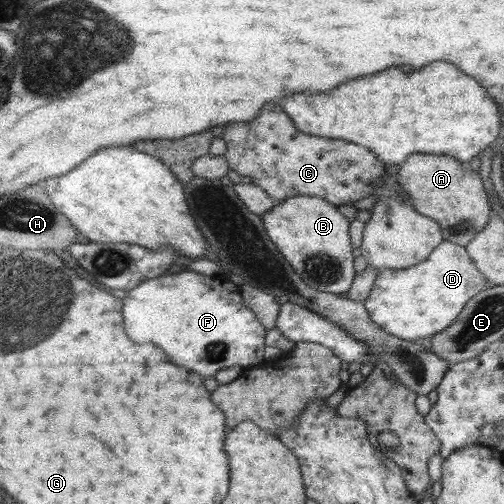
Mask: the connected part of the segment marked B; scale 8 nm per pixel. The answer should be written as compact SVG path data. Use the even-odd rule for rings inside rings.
M294 196L275 204L262 220L270 240L305 284L320 292L342 295L353 284L357 250L352 248L348 235L351 218L342 215L337 207L317 196Z

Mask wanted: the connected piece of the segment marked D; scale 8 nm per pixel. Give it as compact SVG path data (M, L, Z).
M443 240L426 260L415 266L380 271L363 303L378 328L402 340L420 342L450 327L462 309L472 302L472 297L487 284L488 280L476 269L467 248Z

